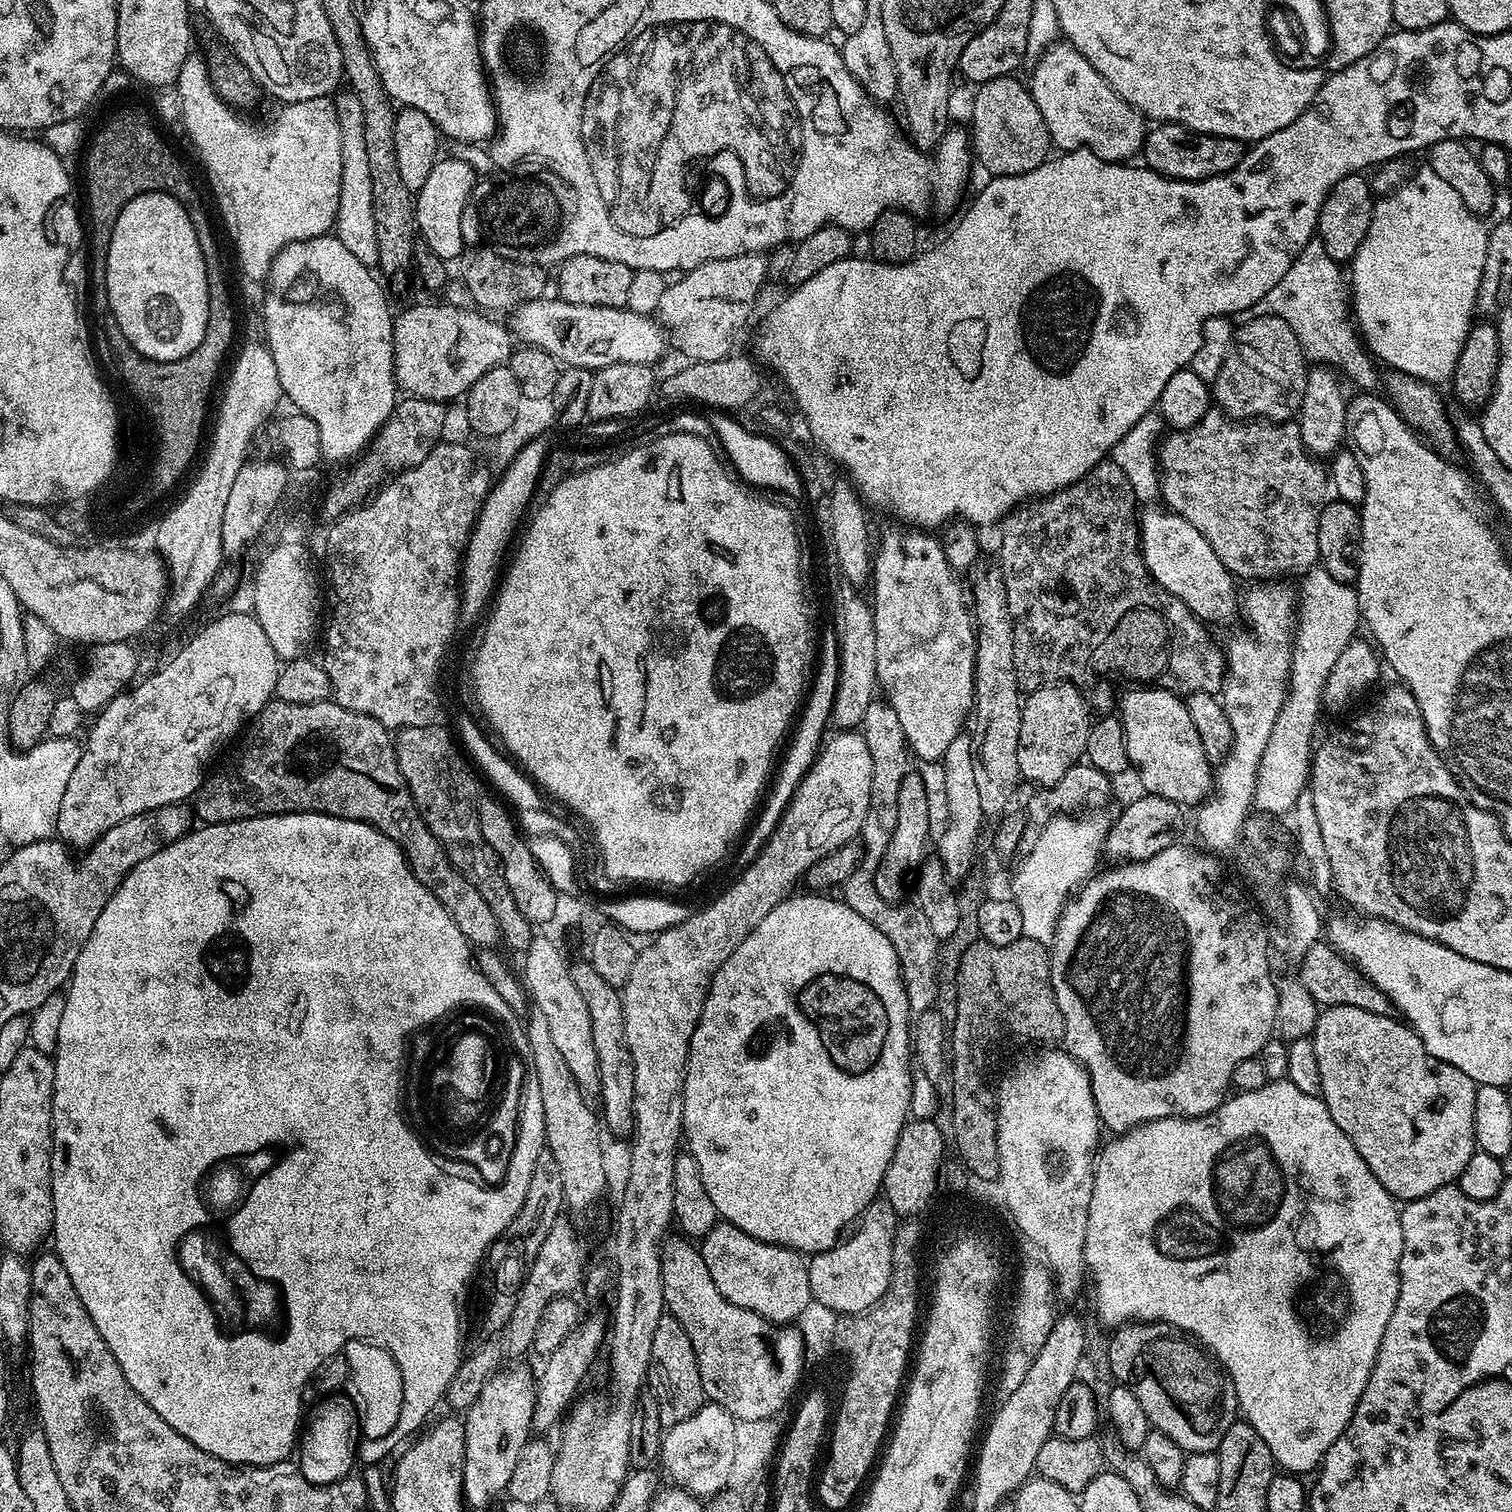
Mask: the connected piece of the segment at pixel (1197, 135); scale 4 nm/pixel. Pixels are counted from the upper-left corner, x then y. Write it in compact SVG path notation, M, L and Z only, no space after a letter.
M1160 122L1147 133L1142 149L1143 163L1152 171L1170 180L1205 180L1229 172L1244 157L1246 148L1241 141L1225 136L1211 136L1205 132L1193 132L1182 124Z

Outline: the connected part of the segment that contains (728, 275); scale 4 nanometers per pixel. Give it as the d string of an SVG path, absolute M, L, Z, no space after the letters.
M751 252L734 258L711 260L697 268L689 268L681 283L667 288L662 294L662 302L658 302L655 315L670 333L671 347L673 344L680 352L689 351L687 359L692 362L723 360L725 349L692 348L692 336L696 340L703 336L732 336L747 322L748 307L755 302L768 276L768 258L767 255Z

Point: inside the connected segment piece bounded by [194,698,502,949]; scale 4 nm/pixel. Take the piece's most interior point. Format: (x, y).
(320, 757)

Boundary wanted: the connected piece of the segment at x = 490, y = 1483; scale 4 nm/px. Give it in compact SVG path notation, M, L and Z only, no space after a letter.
M508 1368L496 1373L482 1388L482 1394L463 1413L466 1458L464 1459L464 1502L469 1509L484 1508L503 1497L518 1454L533 1433L536 1381L524 1368Z

